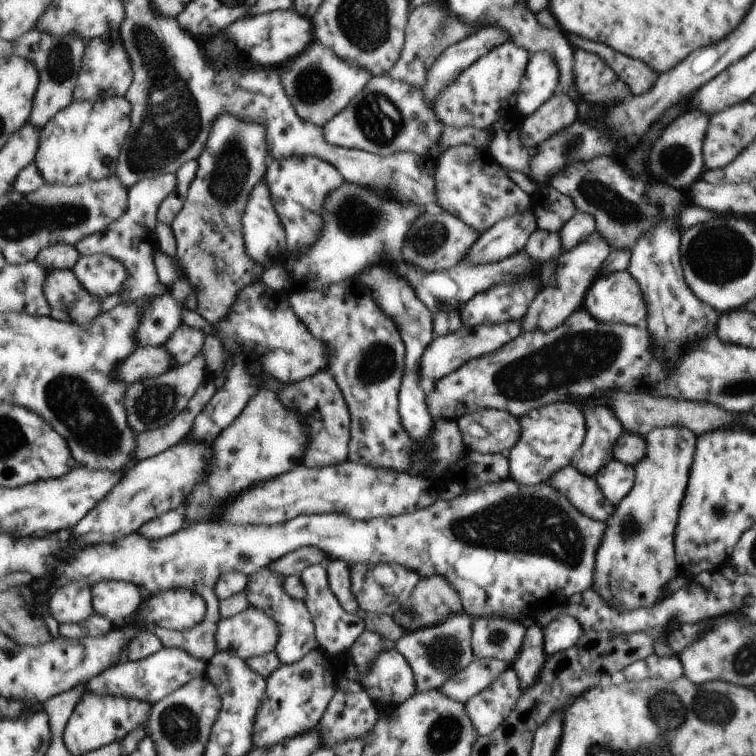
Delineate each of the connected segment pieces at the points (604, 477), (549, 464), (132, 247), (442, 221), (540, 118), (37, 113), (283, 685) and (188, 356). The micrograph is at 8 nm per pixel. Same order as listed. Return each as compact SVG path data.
M611 460L609 466L601 468L601 474L597 472L595 482L601 494L605 496L605 500L611 504L617 504L633 484L633 468Z
M564 402L551 403L533 409L517 420L519 438L505 456L510 479L522 485L545 483L556 470L574 464L585 434L583 416L577 406Z
M198 160L184 164L176 173L162 174L151 179L140 180L128 190L128 209L125 214L102 231L90 234L76 245L81 255L106 254L116 258L128 268L128 277L119 295L122 303L137 302L145 297L167 294L169 287L161 282L155 264L155 253L159 238L155 234L157 220L171 226L183 210L188 190L195 180Z
M429 210L420 214L413 221L405 236L405 254L403 260L409 266L419 267L427 273L444 271L453 265L461 262L469 253L473 244L479 238L480 232L473 230L472 227L465 223L456 215L449 214L443 210Z
M556 90L520 124L520 142L536 147L543 139L566 127L577 116L574 100L563 90Z
M33 29L23 37L11 41L11 44L11 54L29 59L40 71L40 86L36 92L30 122L37 129L43 130L44 126L57 116L57 113L76 100L76 84L80 77L87 42L76 36L55 36L42 33L39 29Z
M323 648L315 649L303 660L292 665L281 665L271 677L268 678L268 690L261 703L259 713L256 714L254 748L271 748L294 739L296 736L307 734L309 731L320 728L320 722L328 710L329 703L337 694L337 685L340 677L340 655L333 655Z
M181 325L165 344L174 358L174 368L186 365L203 352L206 336L204 330Z

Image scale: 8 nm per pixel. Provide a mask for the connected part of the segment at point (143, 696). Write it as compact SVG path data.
M163 647L157 654L142 661L125 659L119 662L108 671L92 678L86 684L86 690L98 695L124 696L128 699L137 699L154 705L194 678L205 677L207 667L208 662L206 660L193 658L185 650Z

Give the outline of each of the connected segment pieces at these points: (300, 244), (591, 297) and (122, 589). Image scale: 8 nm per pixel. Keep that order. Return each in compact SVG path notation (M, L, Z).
M292 156L269 161L265 181L272 192L272 204L286 230L289 254L296 255L318 242L326 226L323 211L326 198L344 183L343 176L333 163L317 157Z
M625 271L597 276L584 292L581 308L600 323L639 324L645 320L637 281Z
M103 581L92 587L95 612L114 624L133 617L143 604L145 596L129 581Z

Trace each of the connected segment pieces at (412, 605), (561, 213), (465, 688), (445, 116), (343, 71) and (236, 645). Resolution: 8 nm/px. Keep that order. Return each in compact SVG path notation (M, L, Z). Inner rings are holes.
M439 575L421 578L412 588L405 606L391 614L403 634L433 626L452 614L463 612L460 595Z
M543 185L533 194L531 210L536 228L550 233L557 233L577 211L568 196L549 185Z
M474 658L464 669L455 673L439 690L464 703L489 685L510 665L497 659Z
M507 41L500 44L443 87L432 102L432 111L445 127L462 129L487 129L499 119L516 113L516 94L526 70L527 51L516 43Z
M317 41L309 45L305 54L284 66L285 70L280 70L282 82L297 114L305 121L322 127L332 121L345 106L351 104L352 98L371 80L371 75L364 68L349 64L347 60L339 58L332 48Z
M250 605L247 610L231 618L223 617L218 626L216 639L220 652L230 652L247 660L275 651L280 641L280 628L273 616L268 615L263 609Z

